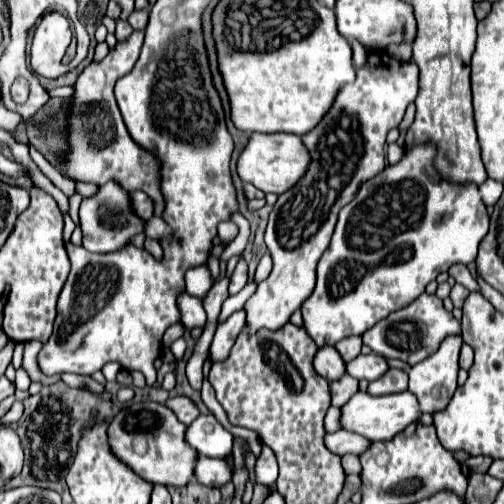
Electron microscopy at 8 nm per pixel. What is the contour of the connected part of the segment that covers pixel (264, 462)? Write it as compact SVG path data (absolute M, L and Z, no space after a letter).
M263 446L261 458L257 458L257 466L255 466L255 476L259 484L271 484L275 482L275 454L269 446Z

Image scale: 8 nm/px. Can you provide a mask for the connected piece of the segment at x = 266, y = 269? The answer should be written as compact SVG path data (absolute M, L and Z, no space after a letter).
M265 254L265 256L261 258L261 262L259 262L259 266L257 266L257 272L255 272L255 282L257 282L257 284L269 276L271 266L273 266L273 264L271 264L271 256Z

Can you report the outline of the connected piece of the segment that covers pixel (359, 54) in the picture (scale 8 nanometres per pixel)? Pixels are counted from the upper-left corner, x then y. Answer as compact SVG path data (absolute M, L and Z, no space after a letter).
M357 40L351 43L353 50L353 62L355 62L355 68L361 68L365 62L367 62L367 52L364 47Z

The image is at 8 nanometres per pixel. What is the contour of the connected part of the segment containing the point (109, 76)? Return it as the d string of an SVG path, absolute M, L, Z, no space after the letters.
M135 30L127 40L117 42L117 46L109 50L109 54L101 62L91 62L77 76L73 84L71 104L67 110L69 150L63 156L57 156L57 162L61 172L75 182L95 182L103 186L109 180L113 180L121 184L127 192L143 190L153 200L153 204L157 204L155 216L161 216L163 198L159 190L157 160L131 140L113 94L115 80L133 70L143 46L143 34L143 30Z

